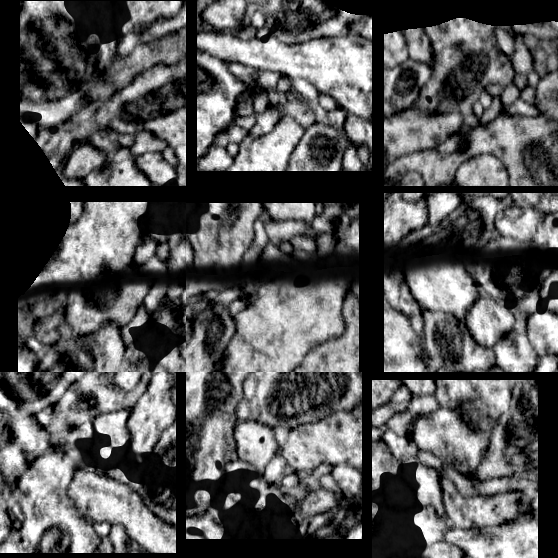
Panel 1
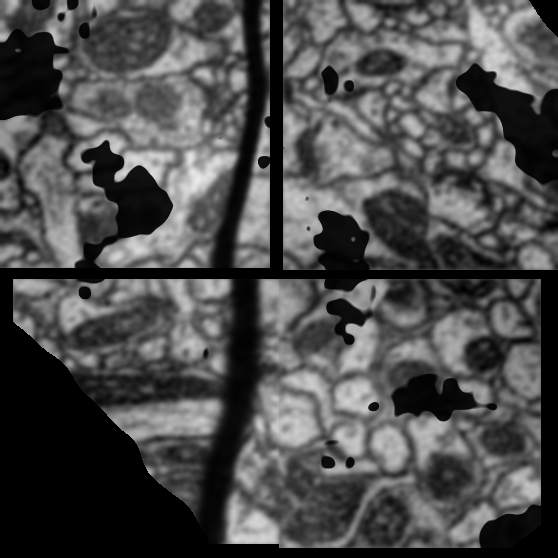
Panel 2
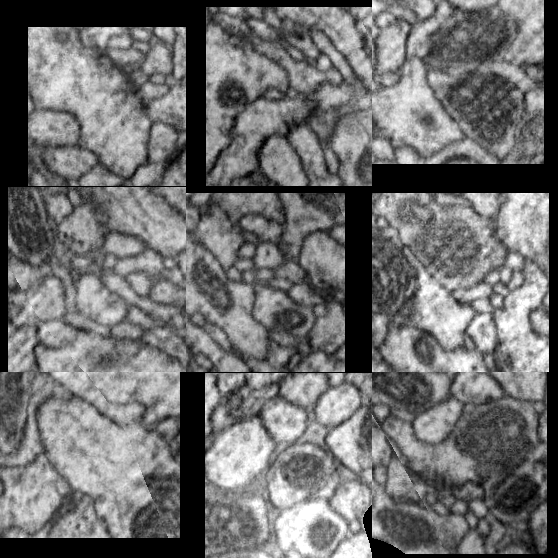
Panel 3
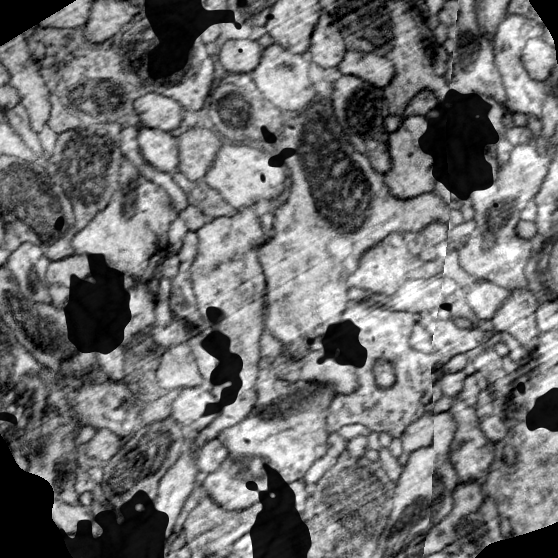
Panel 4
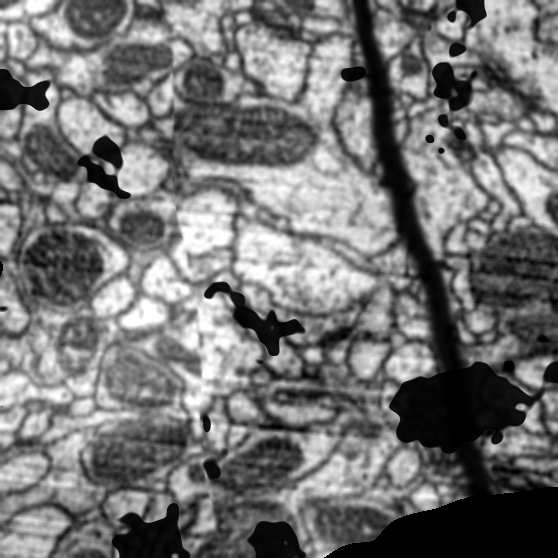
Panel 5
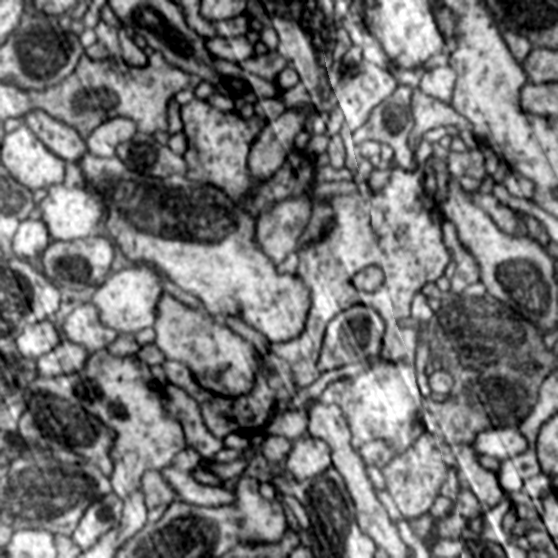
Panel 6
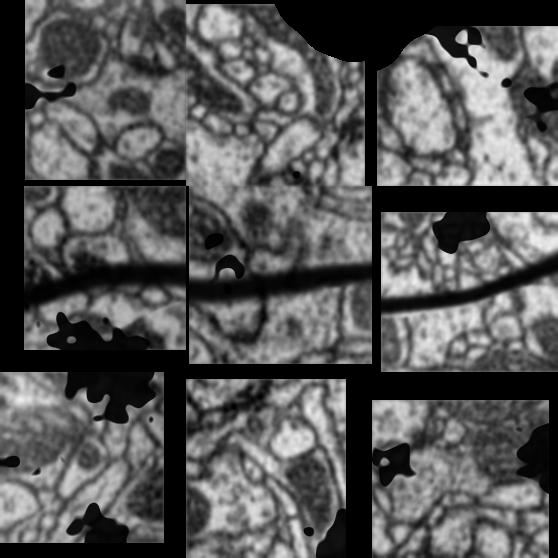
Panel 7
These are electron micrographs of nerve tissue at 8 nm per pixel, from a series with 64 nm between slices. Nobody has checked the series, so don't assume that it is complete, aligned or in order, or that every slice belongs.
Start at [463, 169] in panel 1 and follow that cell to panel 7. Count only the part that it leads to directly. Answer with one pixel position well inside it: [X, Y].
[137, 143]

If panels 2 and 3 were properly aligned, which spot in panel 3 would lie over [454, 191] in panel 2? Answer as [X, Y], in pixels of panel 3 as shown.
[326, 273]

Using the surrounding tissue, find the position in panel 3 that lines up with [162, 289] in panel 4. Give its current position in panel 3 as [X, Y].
[170, 323]

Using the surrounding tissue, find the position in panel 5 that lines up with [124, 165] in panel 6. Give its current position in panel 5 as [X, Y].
[182, 92]

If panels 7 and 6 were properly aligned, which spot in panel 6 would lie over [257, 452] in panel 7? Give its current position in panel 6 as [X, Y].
[273, 473]

